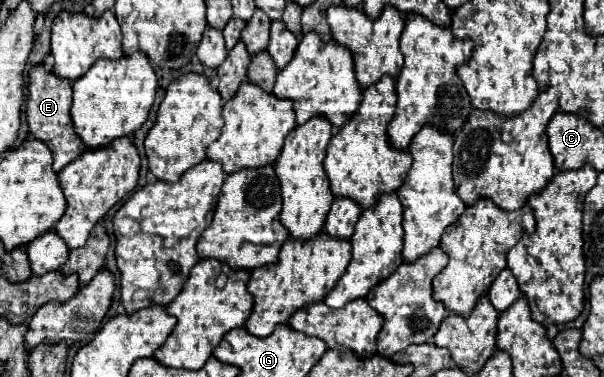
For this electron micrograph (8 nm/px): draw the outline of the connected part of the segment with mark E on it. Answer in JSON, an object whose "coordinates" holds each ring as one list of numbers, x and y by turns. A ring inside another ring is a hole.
{"coordinates":[[42,63,34,65,28,75,28,99,26,99,26,119,30,125,30,133,36,139,42,139,50,145,54,155,54,171,60,171,64,165,74,161,86,145,76,137,70,121,70,105,72,105,72,83,56,77,52,71,46,71]]}

